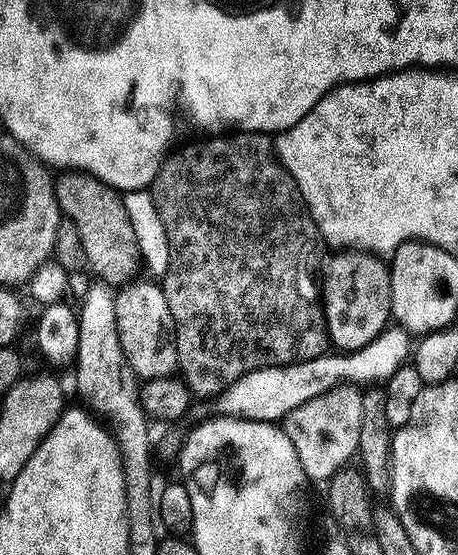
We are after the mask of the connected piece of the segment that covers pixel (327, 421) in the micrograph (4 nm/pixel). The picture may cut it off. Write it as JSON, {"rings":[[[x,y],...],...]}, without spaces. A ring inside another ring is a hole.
{"rings":[[[332,392],[322,394],[289,412],[286,418],[282,419],[283,431],[287,433],[289,440],[297,454],[297,460],[301,464],[304,475],[308,479],[316,478],[320,484],[326,483],[338,470],[343,469],[356,457],[358,441],[361,431],[362,416],[362,393],[339,394],[343,392]]]}

